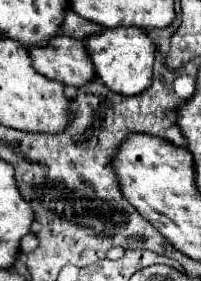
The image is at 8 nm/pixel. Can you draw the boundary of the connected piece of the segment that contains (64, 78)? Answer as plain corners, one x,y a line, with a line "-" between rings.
58,35
56,43
48,47
32,47
30,57
38,73
62,85
82,87
96,77
86,43
74,37

